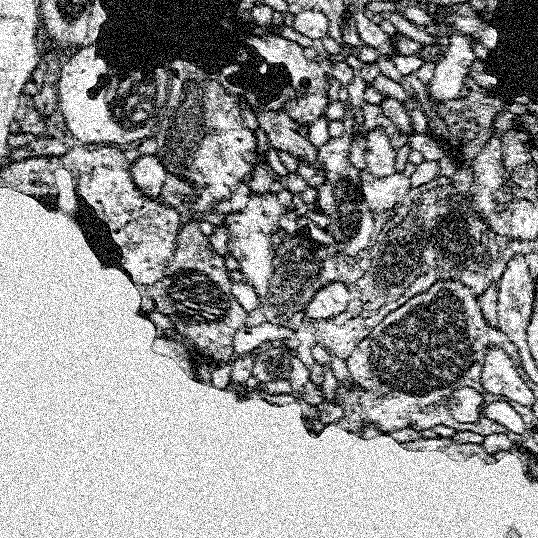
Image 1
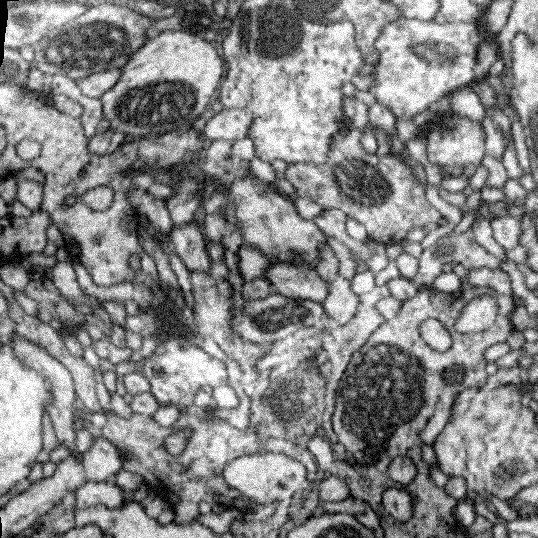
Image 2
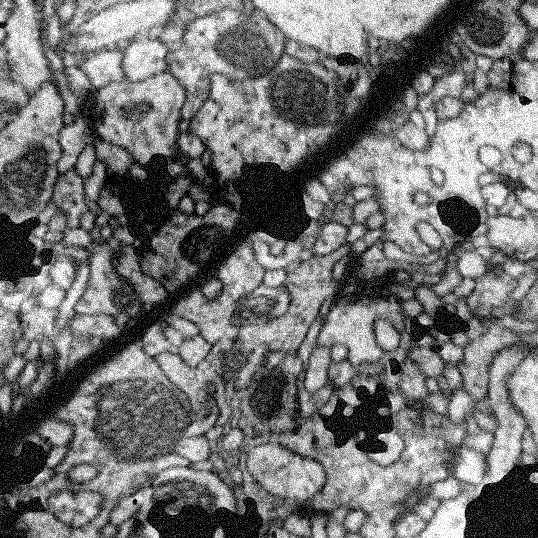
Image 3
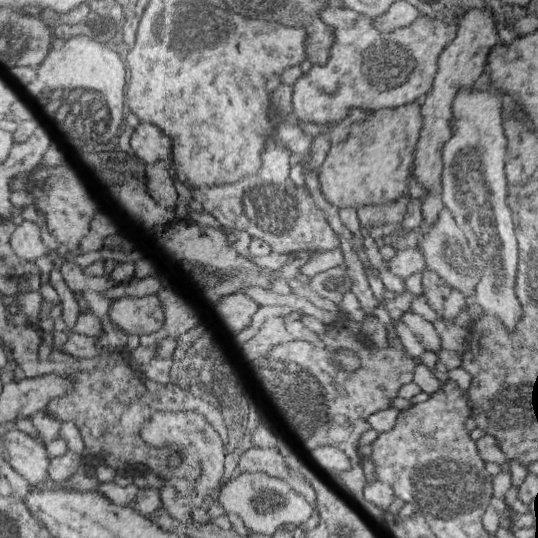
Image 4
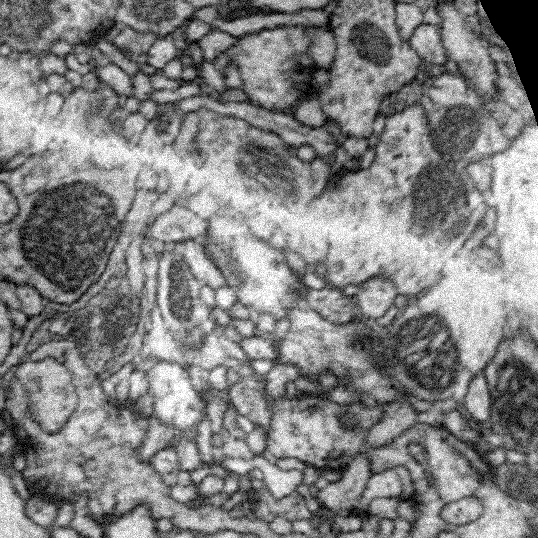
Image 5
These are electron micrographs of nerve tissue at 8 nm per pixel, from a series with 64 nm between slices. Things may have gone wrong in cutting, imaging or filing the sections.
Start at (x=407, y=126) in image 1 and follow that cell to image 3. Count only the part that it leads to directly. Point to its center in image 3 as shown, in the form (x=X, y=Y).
(x=430, y=363)

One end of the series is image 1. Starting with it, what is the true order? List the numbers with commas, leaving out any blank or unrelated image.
1, 4, 5, 2, 3

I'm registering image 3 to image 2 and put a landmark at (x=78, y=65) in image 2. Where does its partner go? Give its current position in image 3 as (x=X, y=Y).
(x=439, y=63)

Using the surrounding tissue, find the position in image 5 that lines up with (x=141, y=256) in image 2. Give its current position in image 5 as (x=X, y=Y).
(x=278, y=398)

